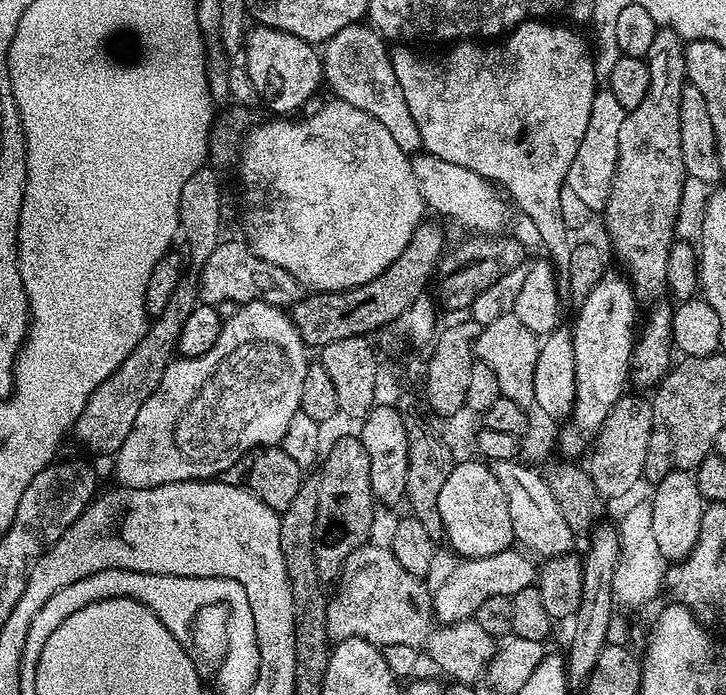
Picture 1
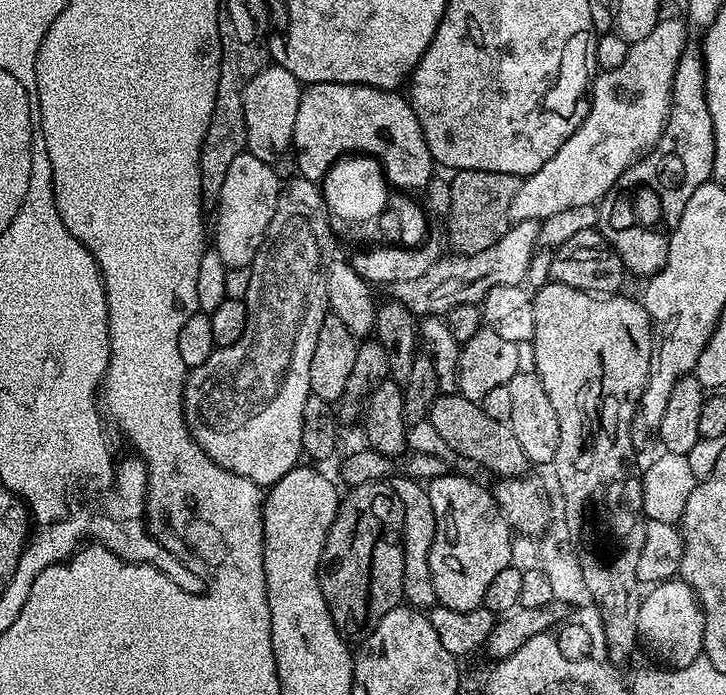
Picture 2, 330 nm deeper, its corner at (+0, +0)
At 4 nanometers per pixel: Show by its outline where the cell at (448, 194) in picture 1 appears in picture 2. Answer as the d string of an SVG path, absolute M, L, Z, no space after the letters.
M661 19L649 36L629 47L626 62L622 62L618 70L600 72L593 79L590 85L588 113L582 126L578 126L576 133L558 150L558 154L554 154L554 158L550 158L550 162L542 166L542 170L521 179L520 188L514 194L508 211L513 221L539 222L550 218L550 214L558 214L558 210L566 210L570 206L596 204L604 199L609 190L616 187L616 179L625 172L629 164L633 164L659 140L664 123L668 121L668 108L672 105L674 70L678 66L678 58L685 44L690 40L685 21L680 20Z

